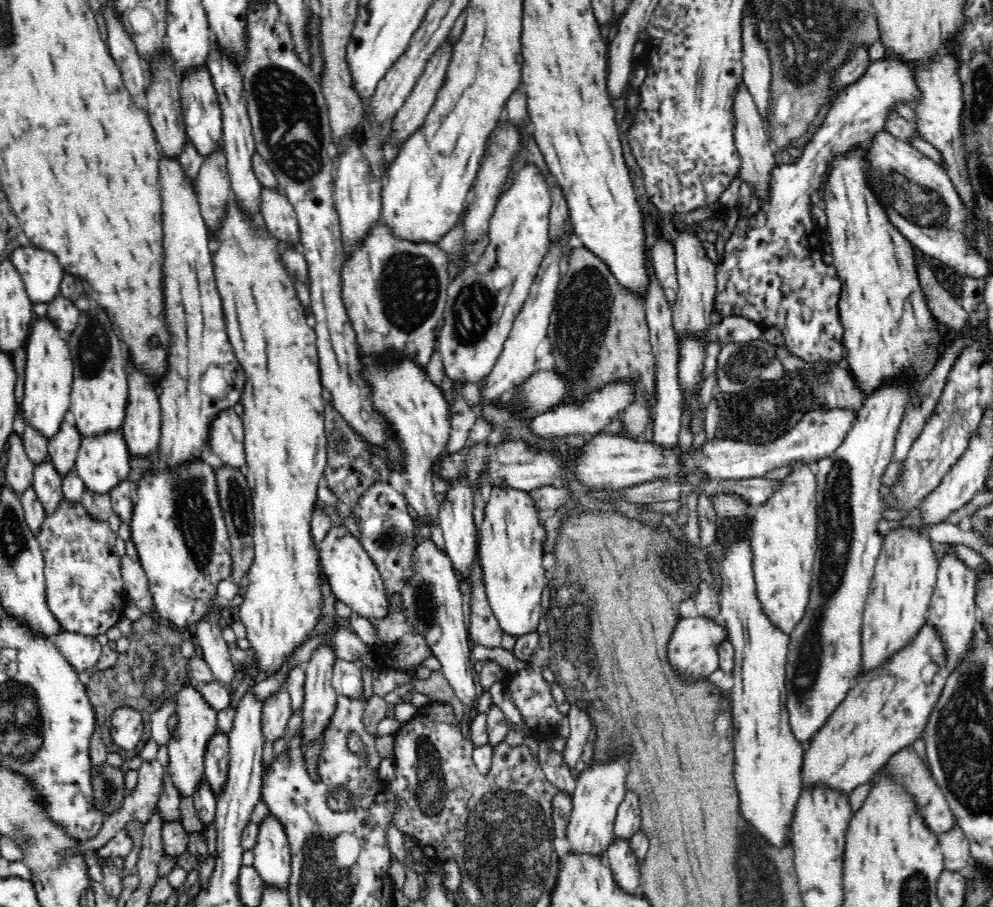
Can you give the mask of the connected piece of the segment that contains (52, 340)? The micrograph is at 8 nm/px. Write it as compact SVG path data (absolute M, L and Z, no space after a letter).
M42 316L36 318L32 324L29 340L25 346L25 384L22 406L22 415L25 423L28 423L38 435L52 441L59 434L62 424L65 422L66 413L71 404L71 392L73 384L73 362L70 356L67 341L50 321Z

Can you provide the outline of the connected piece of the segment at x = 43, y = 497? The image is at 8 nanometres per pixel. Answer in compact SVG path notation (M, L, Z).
M49 459L35 465L33 490L46 513L54 514L63 500L62 478Z

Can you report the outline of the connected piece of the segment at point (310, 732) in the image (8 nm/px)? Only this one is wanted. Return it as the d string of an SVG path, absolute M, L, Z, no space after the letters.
M322 644L322 648L318 648L311 653L311 658L304 664L305 681L304 681L304 700L302 701L302 728L300 729L300 750L303 757L303 764L311 771L312 764L307 764L306 752L310 742L315 742L319 746L324 747L326 730L334 718L336 712L336 702L339 694L332 687L331 672L333 662L336 658L333 648L330 644Z

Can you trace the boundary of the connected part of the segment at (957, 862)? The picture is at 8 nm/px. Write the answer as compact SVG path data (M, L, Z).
M957 825L950 832L938 835L938 840L946 869L959 872L972 861L968 839Z

